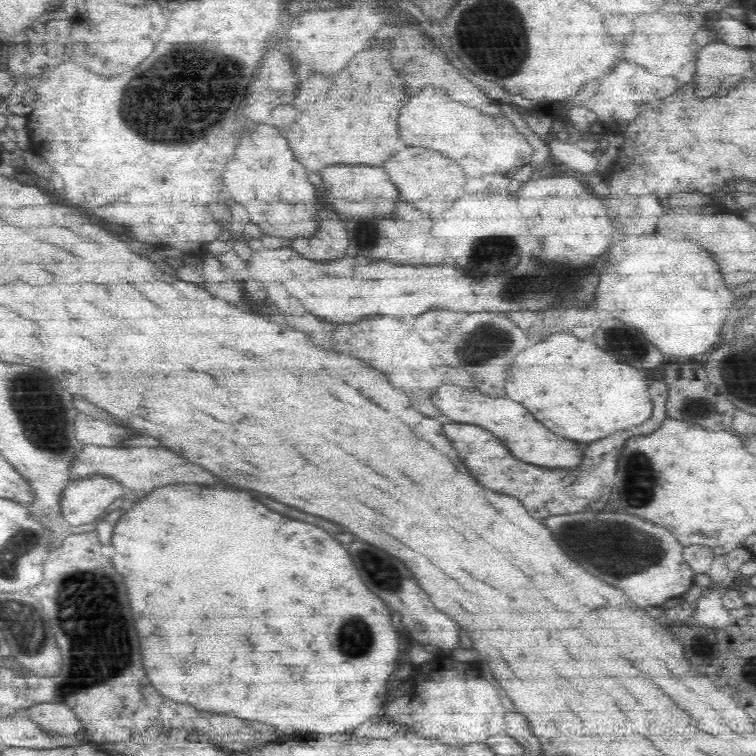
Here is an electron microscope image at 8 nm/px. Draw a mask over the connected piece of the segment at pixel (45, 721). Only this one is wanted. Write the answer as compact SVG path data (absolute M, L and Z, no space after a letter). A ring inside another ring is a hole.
M36 702L25 708L26 715L54 735L83 736L81 720L71 706L62 702Z

